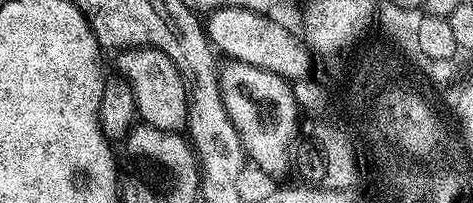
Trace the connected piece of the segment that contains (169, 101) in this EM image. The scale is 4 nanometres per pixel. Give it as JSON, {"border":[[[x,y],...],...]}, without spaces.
{"border":[[[152,46],[121,50],[115,58],[119,75],[127,79],[134,92],[139,121],[159,130],[183,131],[188,125],[190,90],[174,60],[170,60],[166,52],[155,50]]]}

